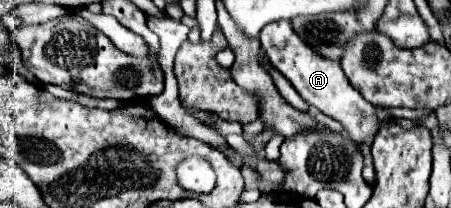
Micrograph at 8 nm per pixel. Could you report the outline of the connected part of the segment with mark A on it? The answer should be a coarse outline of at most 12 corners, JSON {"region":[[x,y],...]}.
{"region":[[290,20],[264,26],[264,54],[310,106],[356,144],[376,108],[338,62],[318,56]]}

